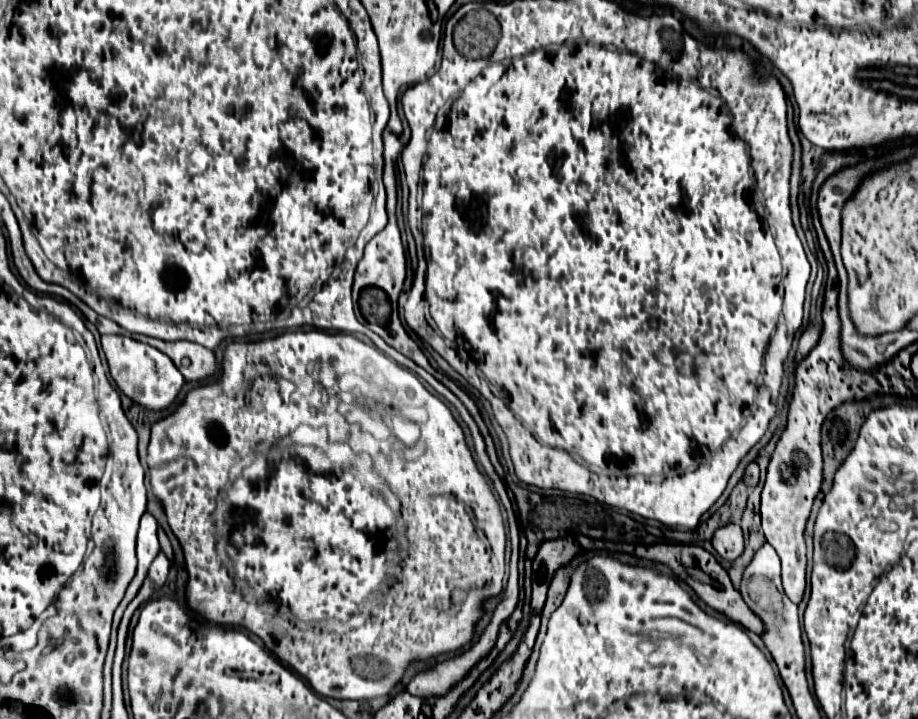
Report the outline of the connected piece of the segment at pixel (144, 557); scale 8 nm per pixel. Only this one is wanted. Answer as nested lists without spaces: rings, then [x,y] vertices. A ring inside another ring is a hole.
[[[144,513],[142,521],[140,521],[140,529],[138,529],[138,543],[136,543],[136,555],[138,555],[140,571],[144,571],[150,565],[152,557],[156,557],[160,551],[156,529],[158,529],[156,519],[150,513]]]

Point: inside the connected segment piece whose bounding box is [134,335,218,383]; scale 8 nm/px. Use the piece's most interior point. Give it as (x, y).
(196, 363)

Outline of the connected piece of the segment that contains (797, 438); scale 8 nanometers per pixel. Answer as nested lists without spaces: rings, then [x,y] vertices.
[[[838,303],[824,305],[824,331],[818,345],[796,369],[796,389],[790,403],[788,425],[772,453],[766,483],[762,489],[762,531],[766,541],[776,549],[782,561],[782,585],[790,601],[800,603],[806,587],[806,541],[804,529],[810,517],[812,503],[822,489],[822,449],[820,427],[830,409],[850,397],[868,397],[880,393],[882,385],[868,371],[854,369],[840,353],[840,317]]]

